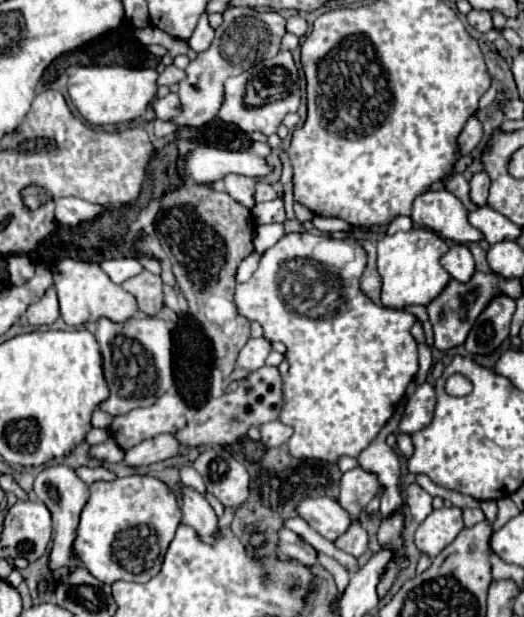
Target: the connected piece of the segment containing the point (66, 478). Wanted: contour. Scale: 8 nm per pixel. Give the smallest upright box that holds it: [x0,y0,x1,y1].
[33,464,89,570]

